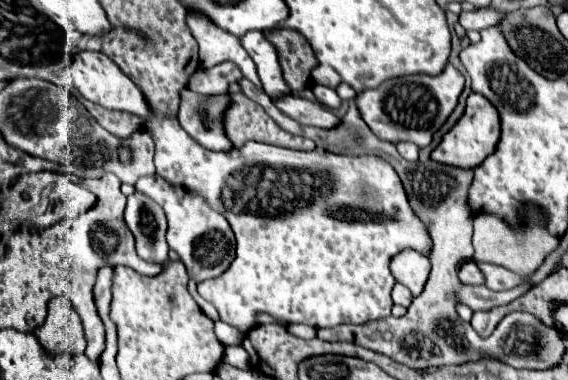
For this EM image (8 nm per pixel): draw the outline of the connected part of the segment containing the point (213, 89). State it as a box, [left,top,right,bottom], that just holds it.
[188,62,242,96]

